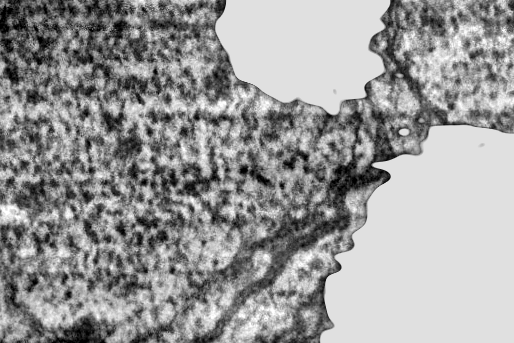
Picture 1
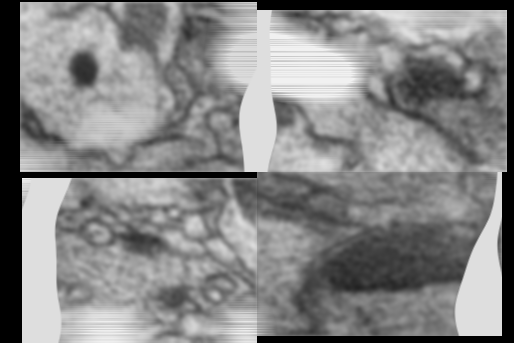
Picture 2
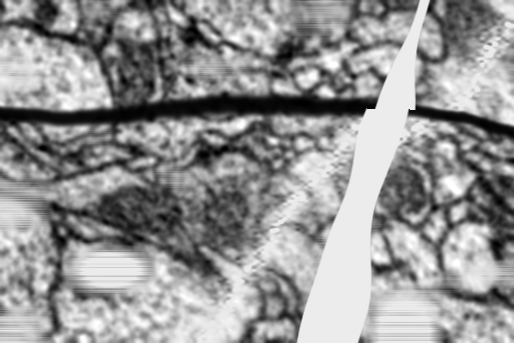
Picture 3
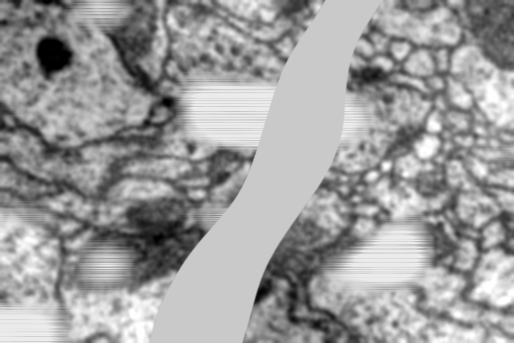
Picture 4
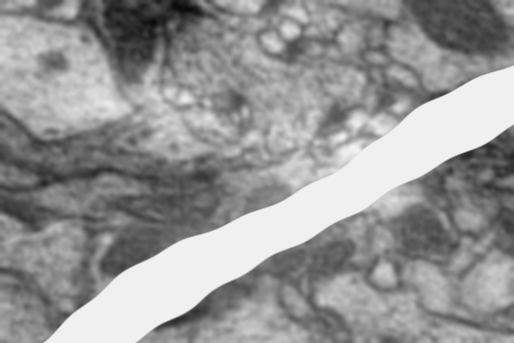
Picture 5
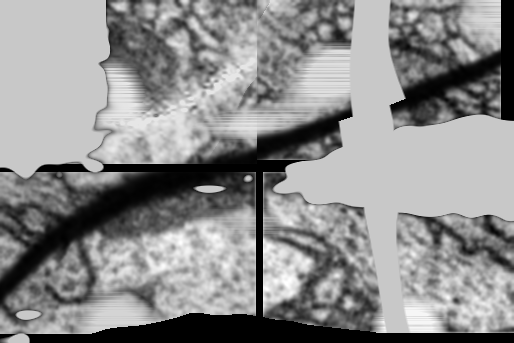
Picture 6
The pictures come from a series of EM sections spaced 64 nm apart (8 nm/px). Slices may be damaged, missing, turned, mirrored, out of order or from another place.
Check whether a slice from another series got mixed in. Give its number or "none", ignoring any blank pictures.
1

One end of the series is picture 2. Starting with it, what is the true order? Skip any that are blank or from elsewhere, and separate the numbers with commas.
2, 6, 4, 5, 3

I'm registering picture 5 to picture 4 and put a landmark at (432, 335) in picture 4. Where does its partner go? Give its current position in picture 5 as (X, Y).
(438, 334)

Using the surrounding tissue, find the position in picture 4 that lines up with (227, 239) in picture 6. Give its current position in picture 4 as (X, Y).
(277, 322)

